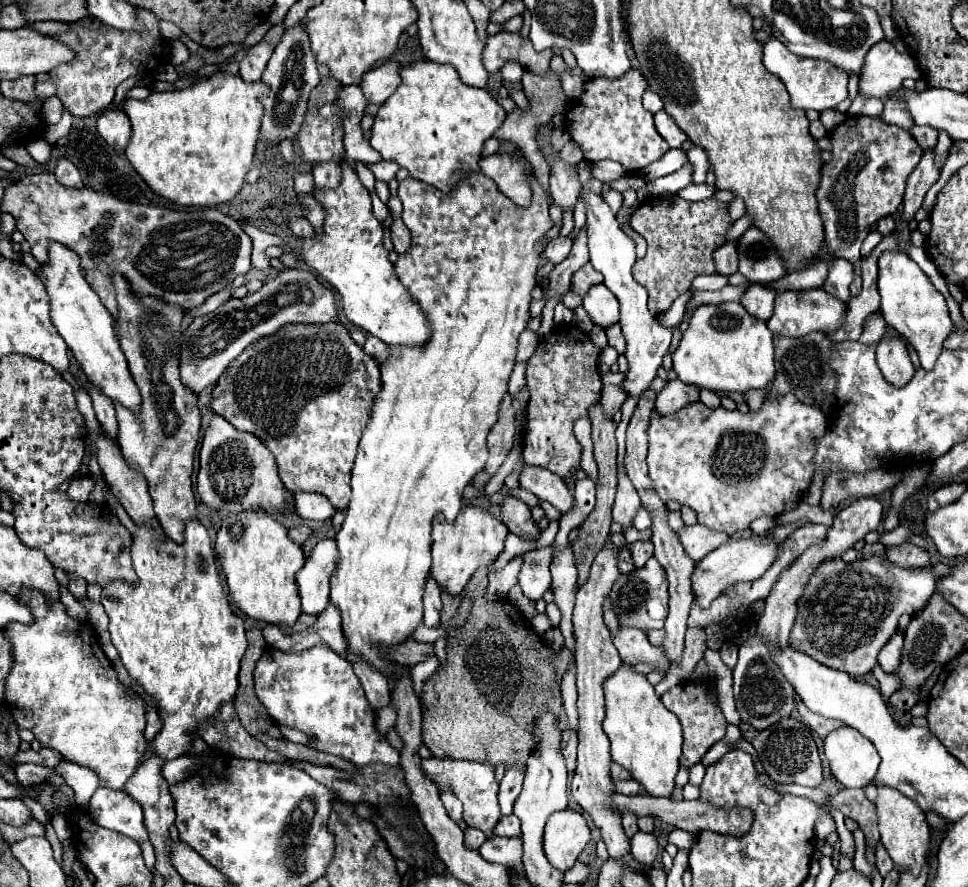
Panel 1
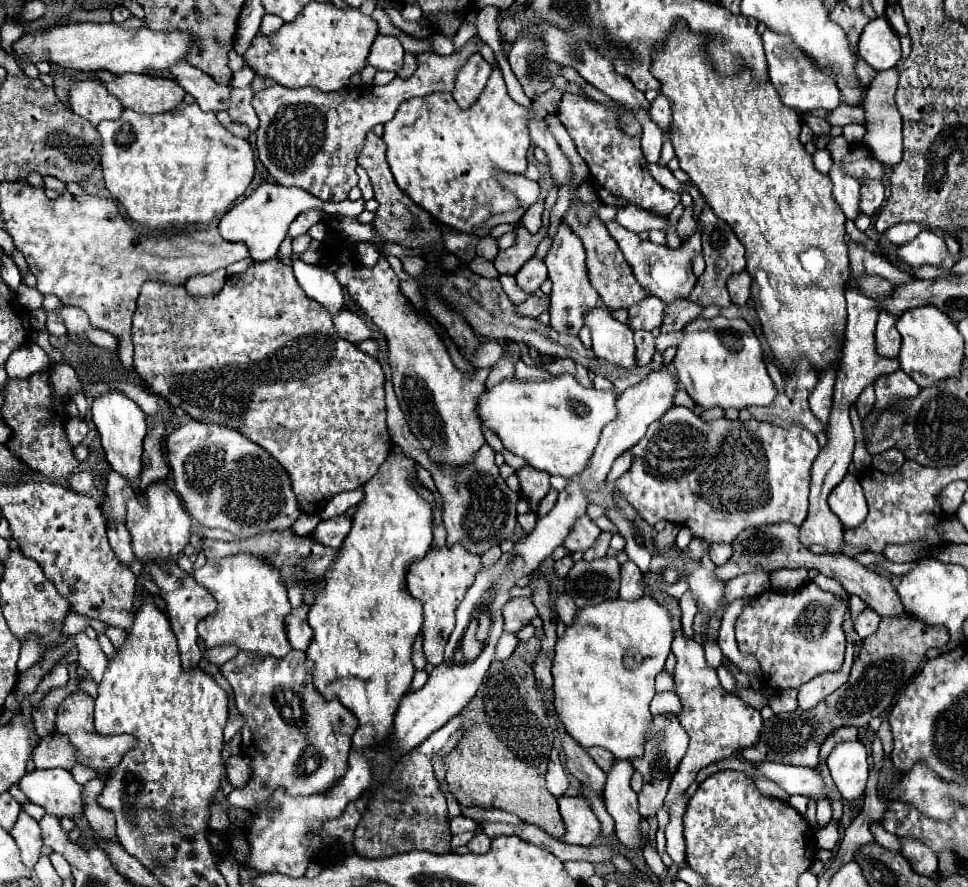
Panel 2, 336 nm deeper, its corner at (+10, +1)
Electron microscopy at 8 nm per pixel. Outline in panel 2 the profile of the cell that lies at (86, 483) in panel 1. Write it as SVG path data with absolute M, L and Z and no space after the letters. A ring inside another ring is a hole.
M81 471L81 473L75 473L71 477L69 485L71 485L71 489L75 493L91 493L93 487L97 485L97 477L93 473L89 473L89 471Z

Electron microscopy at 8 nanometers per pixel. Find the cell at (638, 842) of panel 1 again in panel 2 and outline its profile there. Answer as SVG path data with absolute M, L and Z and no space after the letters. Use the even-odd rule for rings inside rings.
M615 759L613 767L607 771L605 785L605 807L609 815L615 819L617 839L621 845L633 851L643 851L643 839L639 833L639 821L643 819L637 811L637 795L631 791L631 761Z

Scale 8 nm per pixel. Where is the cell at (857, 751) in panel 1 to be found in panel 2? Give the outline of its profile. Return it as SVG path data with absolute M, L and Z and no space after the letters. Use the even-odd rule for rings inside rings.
M841 743L837 745L827 759L829 773L835 787L839 789L845 801L861 799L867 783L867 749L863 743Z

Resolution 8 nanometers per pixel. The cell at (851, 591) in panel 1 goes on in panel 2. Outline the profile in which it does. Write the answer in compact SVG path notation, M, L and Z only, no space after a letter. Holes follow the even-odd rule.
M807 583L799 591L793 593L775 593L765 591L757 597L745 597L747 603L743 613L737 617L735 623L735 637L741 653L751 653L757 657L759 667L763 671L763 685L775 691L783 689L797 689L815 675L825 671L839 671L845 657L845 633L841 629L843 615L847 609L847 601L835 597L819 589L815 583Z

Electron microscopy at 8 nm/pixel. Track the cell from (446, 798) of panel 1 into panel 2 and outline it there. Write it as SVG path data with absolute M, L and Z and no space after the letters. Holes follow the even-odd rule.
M459 815L459 817L451 819L451 833L453 833L453 835L465 833L465 831L475 831L475 829L477 829L477 823L475 823L473 819L469 819L469 817Z

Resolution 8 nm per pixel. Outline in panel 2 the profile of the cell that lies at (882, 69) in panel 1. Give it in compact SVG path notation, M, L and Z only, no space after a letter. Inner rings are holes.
M877 17L865 25L857 51L875 71L891 69L901 59L899 35L885 17Z

